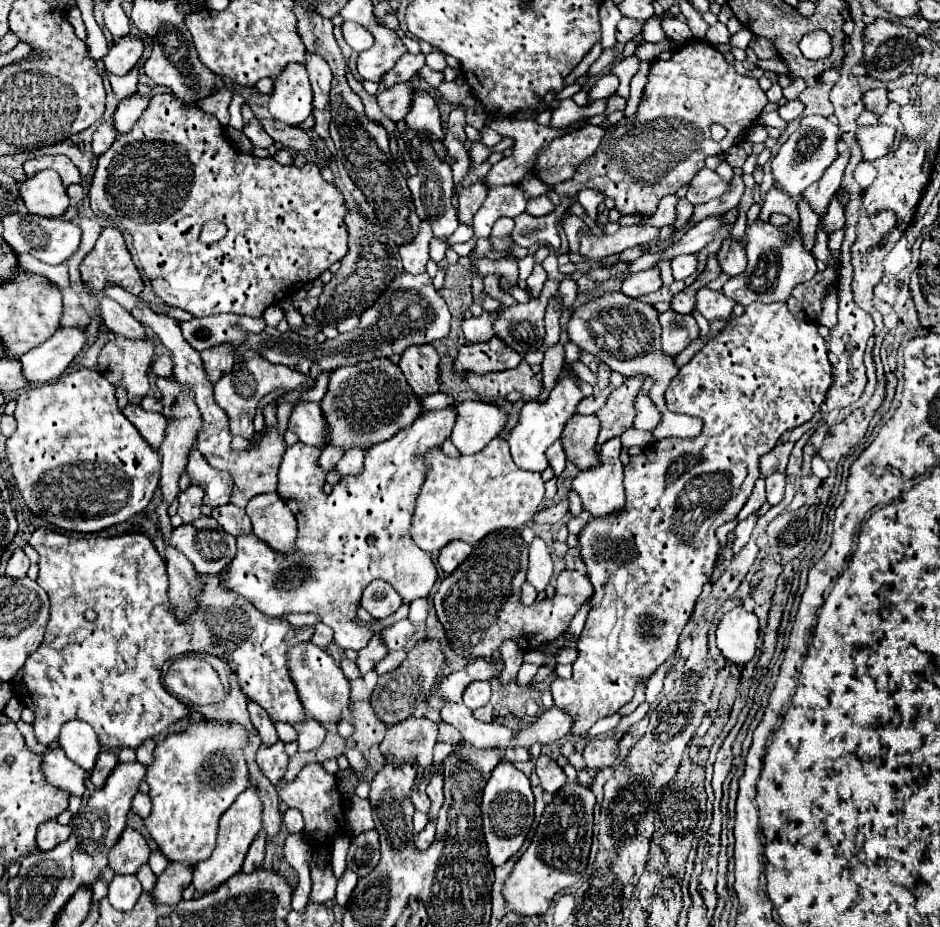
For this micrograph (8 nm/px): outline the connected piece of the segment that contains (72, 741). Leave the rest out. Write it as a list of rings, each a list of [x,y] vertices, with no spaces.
[[[78,719],[64,723],[58,741],[64,753],[74,763],[78,763],[86,771],[92,771],[100,753],[100,743],[98,743],[98,737],[94,735],[94,729],[88,723]]]

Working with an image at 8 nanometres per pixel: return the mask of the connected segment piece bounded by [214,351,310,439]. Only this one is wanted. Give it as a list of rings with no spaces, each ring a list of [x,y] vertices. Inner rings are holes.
[[[246,351],[244,355],[238,357],[238,361],[232,367],[232,371],[222,375],[222,379],[214,385],[214,397],[216,397],[218,405],[230,415],[232,435],[242,435],[244,439],[250,439],[254,435],[252,421],[254,421],[254,415],[256,415],[260,399],[266,397],[270,391],[274,391],[278,387],[282,389],[282,393],[294,391],[306,381],[310,381],[310,379],[306,379],[306,375],[302,375],[302,373],[292,371],[286,365],[272,365],[266,359],[262,359],[258,353]]]

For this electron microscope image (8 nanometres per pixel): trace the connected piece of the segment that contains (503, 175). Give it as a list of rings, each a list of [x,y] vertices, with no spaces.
[[[494,117],[494,119],[490,119],[486,125],[492,127],[494,131],[498,131],[500,135],[508,135],[508,137],[514,139],[514,151],[512,151],[512,155],[506,157],[506,159],[502,159],[500,163],[492,165],[492,169],[490,169],[488,175],[484,177],[484,179],[486,179],[486,185],[488,185],[490,189],[500,187],[500,185],[514,185],[514,183],[518,183],[518,181],[524,177],[524,173],[534,167],[534,163],[536,163],[536,153],[540,151],[540,147],[546,147],[552,139],[564,135],[564,129],[542,127],[542,125],[538,125],[534,119],[528,119],[528,121],[518,121],[518,119],[514,119],[514,121],[512,121],[510,117],[508,117],[508,119],[506,119],[506,117]]]

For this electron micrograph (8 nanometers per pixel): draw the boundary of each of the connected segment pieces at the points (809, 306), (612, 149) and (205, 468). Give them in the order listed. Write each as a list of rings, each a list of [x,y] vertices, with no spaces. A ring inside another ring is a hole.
[[[828,265],[824,273],[816,273],[810,281],[794,287],[790,299],[788,299],[788,309],[802,321],[816,323],[822,311],[822,297],[826,295],[826,285],[836,281],[838,271]]]
[[[688,41],[672,53],[670,61],[654,61],[650,65],[648,83],[634,117],[608,127],[596,153],[578,165],[572,179],[552,189],[560,197],[574,197],[586,187],[598,189],[608,193],[620,215],[652,217],[658,201],[690,183],[704,167],[706,157],[722,155],[732,147],[736,137],[748,131],[766,103],[766,93],[760,89],[756,77],[740,75],[712,45]],[[712,123],[728,129],[726,139],[712,141]]]
[[[196,447],[190,449],[188,463],[184,469],[192,481],[192,485],[202,487],[204,491],[204,505],[220,507],[230,501],[232,493],[232,479],[226,471],[218,471],[206,463],[202,453]]]

